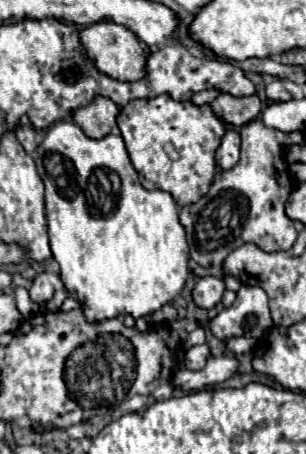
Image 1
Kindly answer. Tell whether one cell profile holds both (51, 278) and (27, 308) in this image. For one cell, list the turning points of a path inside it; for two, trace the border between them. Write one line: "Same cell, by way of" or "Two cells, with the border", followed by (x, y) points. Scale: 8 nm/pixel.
Two cells, with the border (28, 287), (30, 298), (35, 303), (38, 303), (41, 306)

